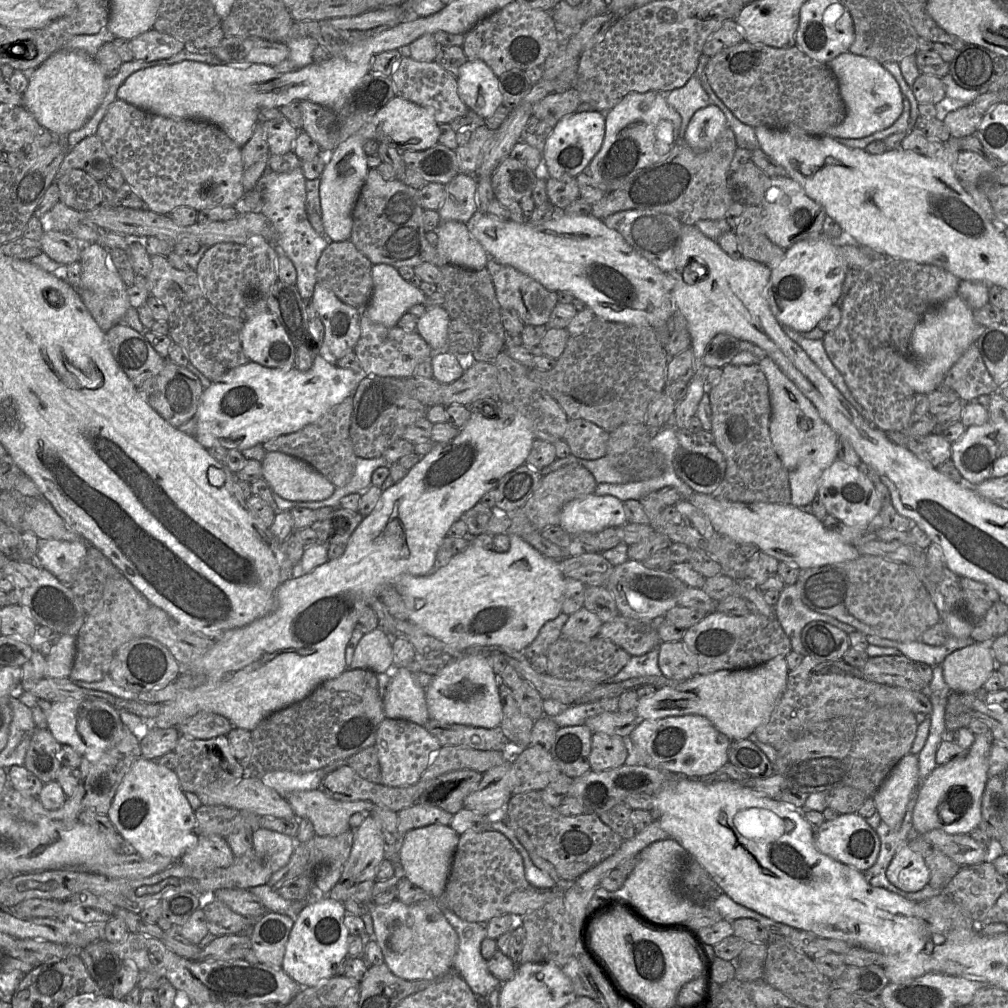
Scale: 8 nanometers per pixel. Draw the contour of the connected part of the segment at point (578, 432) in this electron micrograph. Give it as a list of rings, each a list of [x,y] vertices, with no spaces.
[[[584,419],[568,420],[563,439],[570,448],[571,455],[596,460],[607,452],[609,432]]]

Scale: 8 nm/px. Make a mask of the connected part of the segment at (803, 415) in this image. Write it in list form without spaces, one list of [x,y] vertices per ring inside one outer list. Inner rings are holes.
[[[770,356],[758,363],[769,386],[771,418],[770,438],[789,477],[791,503],[799,507],[811,504],[818,491],[823,471],[838,458],[838,434],[821,418],[812,402],[800,391]]]

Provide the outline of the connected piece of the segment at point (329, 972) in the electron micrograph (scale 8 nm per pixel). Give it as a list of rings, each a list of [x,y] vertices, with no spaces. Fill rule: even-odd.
[[[327,895],[306,902],[291,929],[281,968],[301,987],[312,987],[335,976],[340,962],[348,957],[349,930],[344,924],[347,914],[342,902]]]

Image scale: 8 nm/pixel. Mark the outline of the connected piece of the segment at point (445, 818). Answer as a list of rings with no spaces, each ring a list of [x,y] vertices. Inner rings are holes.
[[[418,803],[400,810],[397,815],[397,831],[400,843],[403,842],[406,833],[410,830],[433,824],[449,826],[453,818],[453,814],[443,809]]]

